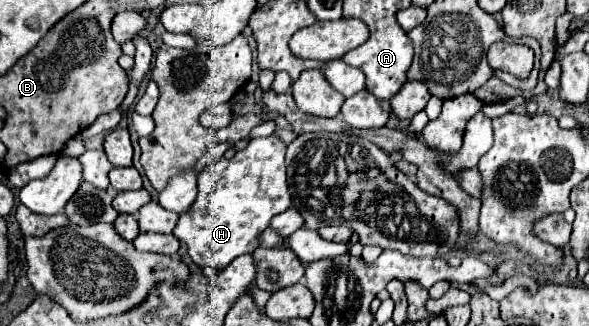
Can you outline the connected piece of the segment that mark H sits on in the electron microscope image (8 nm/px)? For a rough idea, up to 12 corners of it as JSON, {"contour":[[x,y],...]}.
{"contour":[[281,138],[201,170],[173,236],[221,270],[292,206]]}

